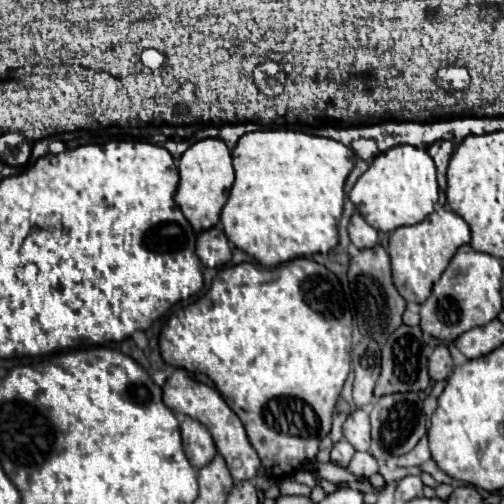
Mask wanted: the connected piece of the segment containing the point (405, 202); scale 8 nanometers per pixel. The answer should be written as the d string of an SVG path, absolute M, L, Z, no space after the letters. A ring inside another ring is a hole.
M401 144L375 156L369 170L353 186L349 198L375 230L393 232L399 226L419 224L433 212L439 198L435 172L435 162L425 150Z

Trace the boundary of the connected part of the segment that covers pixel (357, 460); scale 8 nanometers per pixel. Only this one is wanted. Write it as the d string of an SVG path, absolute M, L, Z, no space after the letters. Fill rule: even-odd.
M355 452L353 460L351 460L351 464L349 464L349 470L351 470L353 474L359 474L359 476L369 478L369 476L373 476L375 472L379 472L379 462L377 462L375 456L369 454L369 452Z

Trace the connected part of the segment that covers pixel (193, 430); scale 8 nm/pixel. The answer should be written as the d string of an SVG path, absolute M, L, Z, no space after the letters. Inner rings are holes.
M183 418L181 436L183 436L183 450L193 468L199 470L215 458L215 454L217 454L215 442L213 442L211 434L207 432L207 428L203 424L199 424L197 420Z

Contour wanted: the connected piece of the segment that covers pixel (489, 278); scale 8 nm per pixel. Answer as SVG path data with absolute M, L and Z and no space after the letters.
M469 244L461 246L439 282L433 286L433 296L437 302L425 300L421 304L421 330L439 340L453 342L463 332L495 320L501 312L501 270L503 266L499 258L477 252Z

